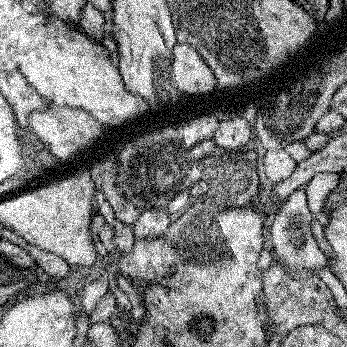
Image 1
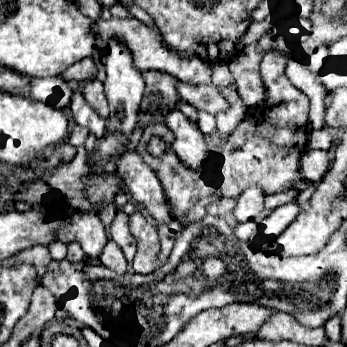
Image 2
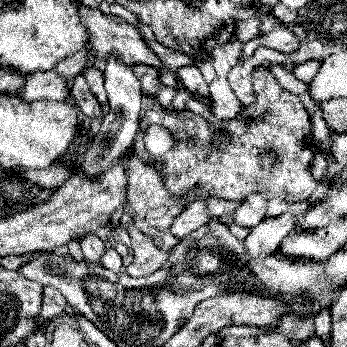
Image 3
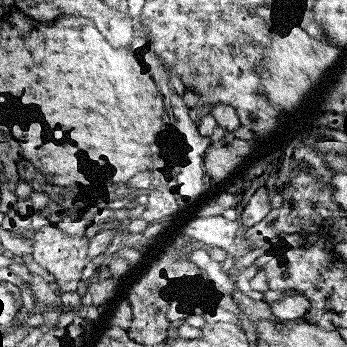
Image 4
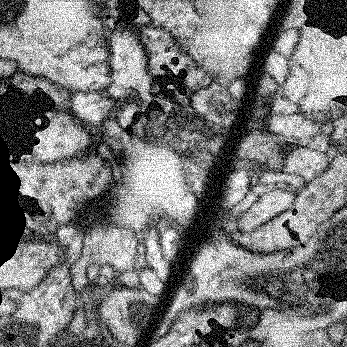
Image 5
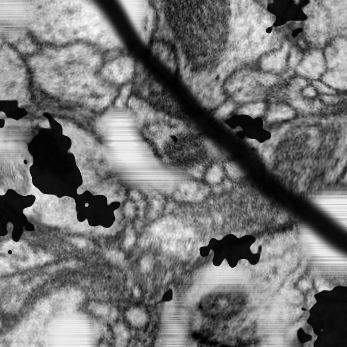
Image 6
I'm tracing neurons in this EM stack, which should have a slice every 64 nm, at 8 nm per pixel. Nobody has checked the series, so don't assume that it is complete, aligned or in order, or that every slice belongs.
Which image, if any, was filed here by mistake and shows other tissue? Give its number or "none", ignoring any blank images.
4

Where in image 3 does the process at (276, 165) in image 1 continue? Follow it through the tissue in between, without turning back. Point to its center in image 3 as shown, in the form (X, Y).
(267, 236)

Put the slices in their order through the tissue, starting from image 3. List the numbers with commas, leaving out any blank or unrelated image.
3, 2, 5, 6, 1

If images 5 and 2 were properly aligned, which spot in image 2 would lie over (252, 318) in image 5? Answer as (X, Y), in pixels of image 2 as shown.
(255, 321)

